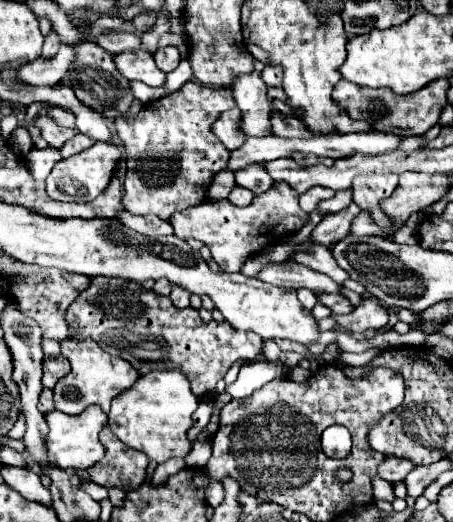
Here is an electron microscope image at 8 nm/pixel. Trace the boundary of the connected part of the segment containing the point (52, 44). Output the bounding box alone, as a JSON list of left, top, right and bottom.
[42,30,60,58]

